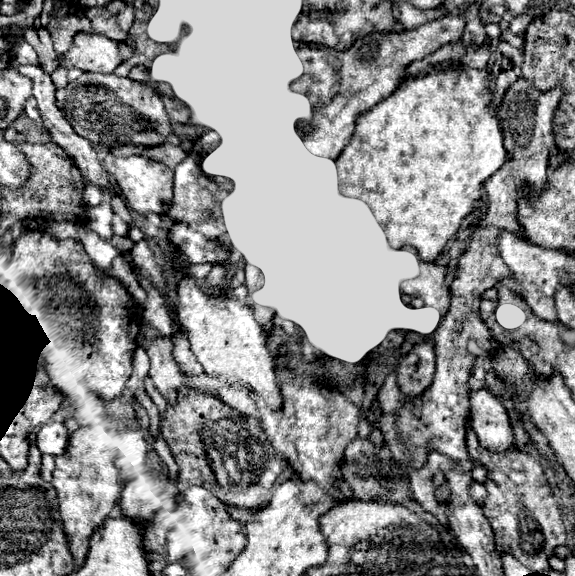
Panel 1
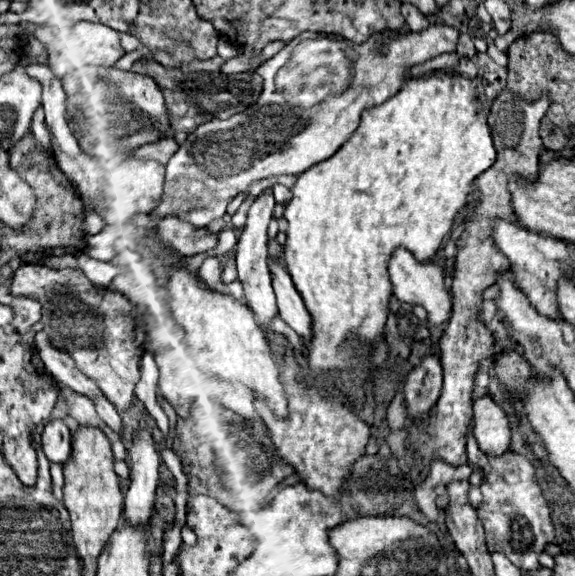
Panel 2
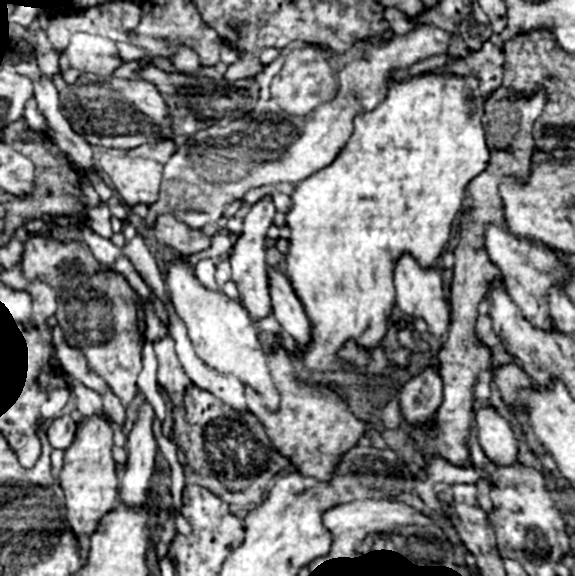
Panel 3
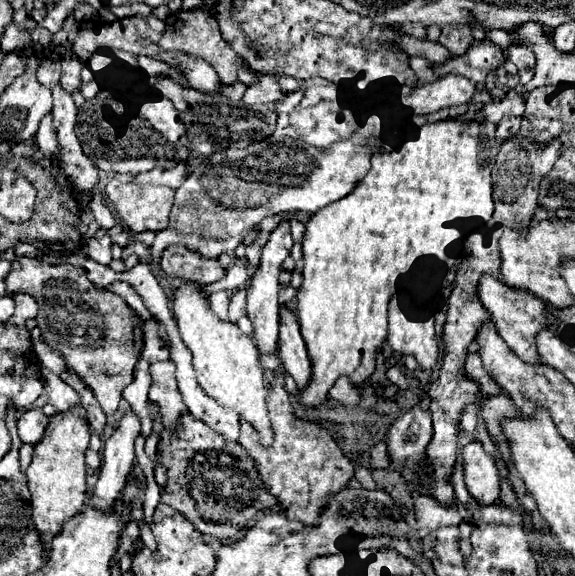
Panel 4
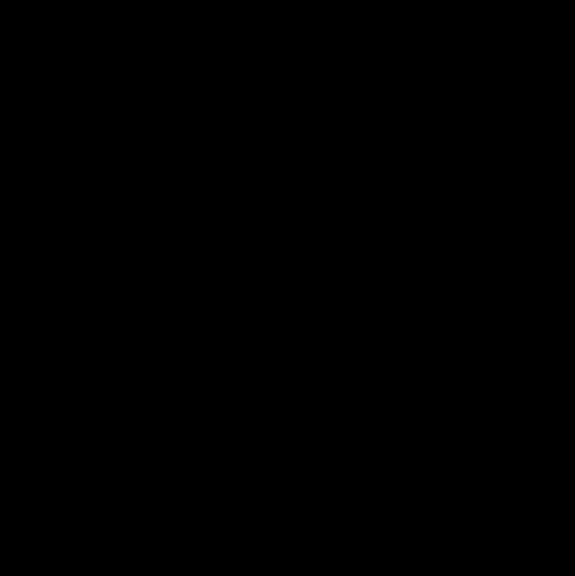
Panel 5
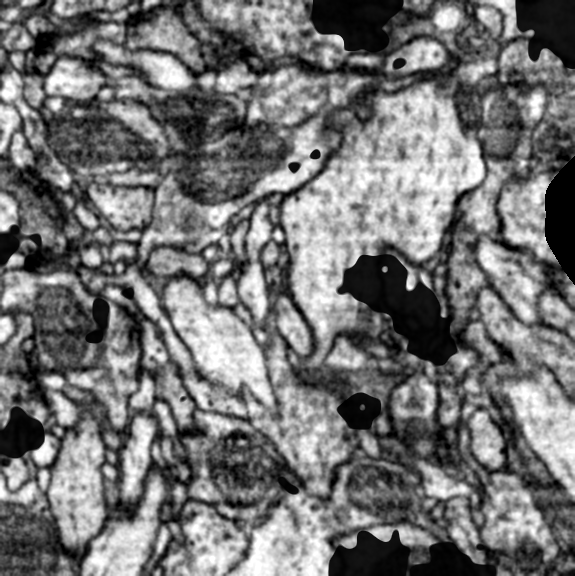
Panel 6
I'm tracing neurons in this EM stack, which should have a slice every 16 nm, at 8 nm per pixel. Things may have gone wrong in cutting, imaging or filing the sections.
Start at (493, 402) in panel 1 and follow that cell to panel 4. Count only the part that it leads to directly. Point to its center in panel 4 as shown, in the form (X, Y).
(483, 481)

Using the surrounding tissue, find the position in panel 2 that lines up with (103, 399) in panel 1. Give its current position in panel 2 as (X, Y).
(116, 407)

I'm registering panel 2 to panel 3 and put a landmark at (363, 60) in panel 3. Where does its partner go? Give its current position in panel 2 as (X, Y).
(379, 53)

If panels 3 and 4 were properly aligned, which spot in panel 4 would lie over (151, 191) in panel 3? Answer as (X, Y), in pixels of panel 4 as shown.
(160, 219)

